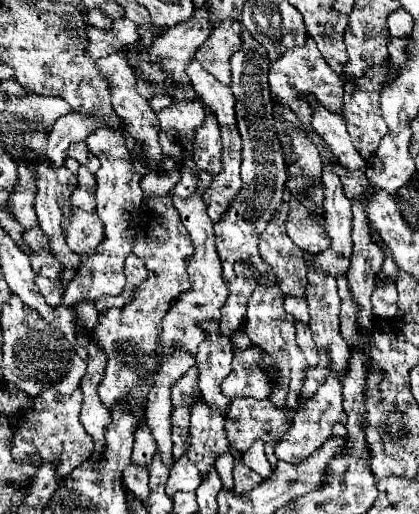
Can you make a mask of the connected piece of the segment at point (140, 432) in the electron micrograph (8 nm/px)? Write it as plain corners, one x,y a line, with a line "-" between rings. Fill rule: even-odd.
143,424
143,428
135,430
135,446
133,446
133,456
131,460
137,464
147,466
155,454
155,438
151,436
151,428

